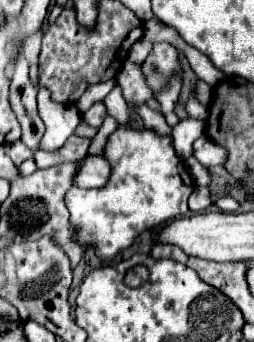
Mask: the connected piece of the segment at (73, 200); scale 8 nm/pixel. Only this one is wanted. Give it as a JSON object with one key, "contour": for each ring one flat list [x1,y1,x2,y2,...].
{"contour":[[121,126,111,134,105,146,105,160,109,160,113,168,107,186,103,190,83,190,73,186,65,196,65,204,81,244,93,246,99,258,111,260,117,252,131,246,141,232,185,216,189,212,187,198,193,190,193,182,185,180,191,176,169,140,149,130]]}

